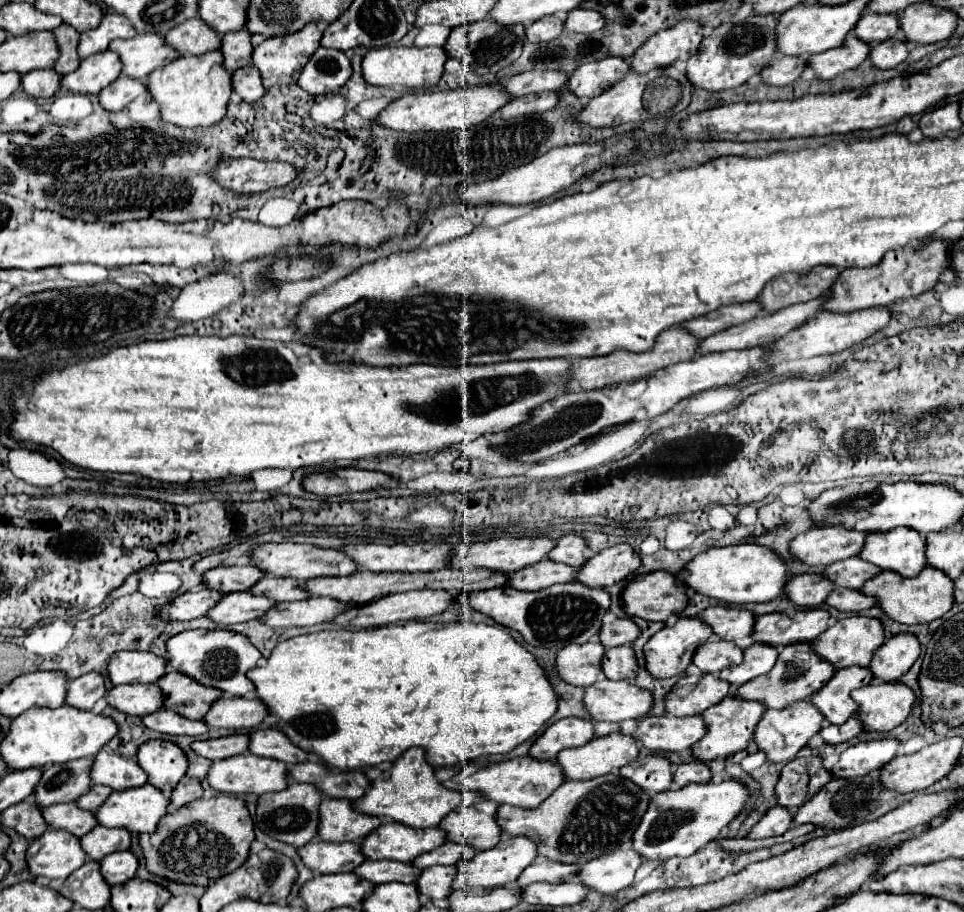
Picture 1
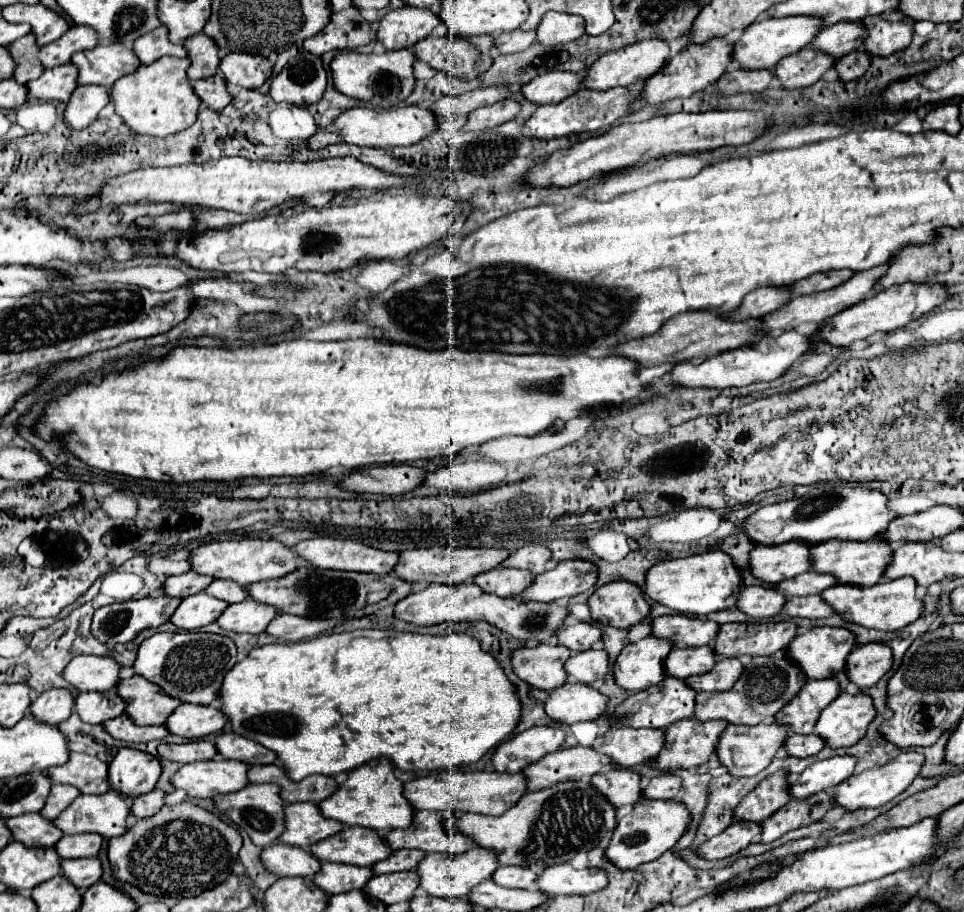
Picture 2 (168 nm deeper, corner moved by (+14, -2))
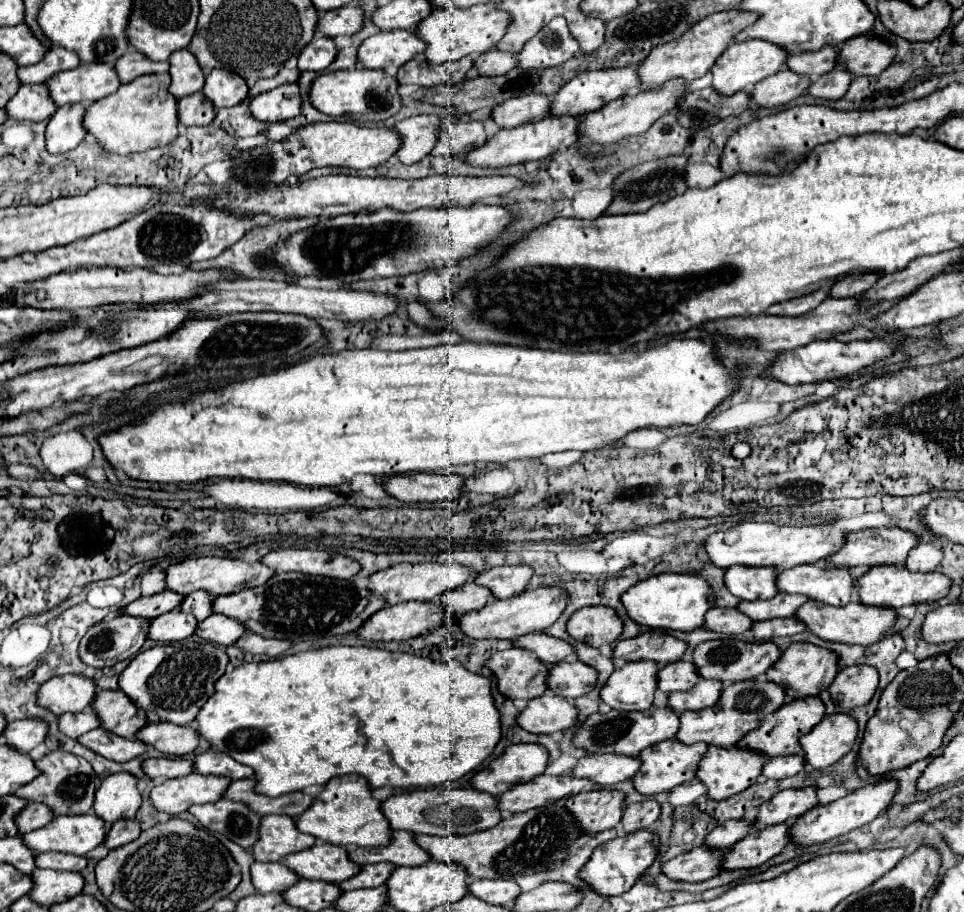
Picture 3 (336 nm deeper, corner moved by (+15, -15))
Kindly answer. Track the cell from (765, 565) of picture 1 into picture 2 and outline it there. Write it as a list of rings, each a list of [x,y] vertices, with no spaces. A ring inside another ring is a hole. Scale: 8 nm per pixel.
[[[707,551],[685,559],[659,561],[647,571],[643,593],[647,601],[661,603],[675,613],[701,617],[713,611],[733,607],[739,589],[741,589],[741,573],[735,569],[731,557],[725,555],[723,551]]]

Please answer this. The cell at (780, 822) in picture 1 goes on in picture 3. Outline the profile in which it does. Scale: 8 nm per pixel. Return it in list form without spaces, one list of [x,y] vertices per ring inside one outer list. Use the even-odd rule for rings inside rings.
[[[694,848],[674,860],[668,860],[662,864],[662,872],[672,880],[684,880],[684,882],[704,882],[720,874],[716,870],[716,864],[720,864],[720,856],[724,852],[716,852],[714,848]]]

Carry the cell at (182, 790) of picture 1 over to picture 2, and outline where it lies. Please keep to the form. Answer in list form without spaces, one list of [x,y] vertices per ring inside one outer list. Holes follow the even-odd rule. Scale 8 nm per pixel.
[[[153,789],[151,793],[139,795],[131,805],[131,815],[137,817],[137,819],[151,817],[163,807],[163,799],[165,799],[165,793],[159,791],[159,789]]]

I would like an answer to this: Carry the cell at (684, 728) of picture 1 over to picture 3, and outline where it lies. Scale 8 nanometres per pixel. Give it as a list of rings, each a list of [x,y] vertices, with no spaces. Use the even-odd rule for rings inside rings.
[[[586,754],[578,760],[574,768],[574,776],[590,778],[598,784],[616,784],[622,780],[630,780],[640,768],[638,756],[620,756],[620,754]]]

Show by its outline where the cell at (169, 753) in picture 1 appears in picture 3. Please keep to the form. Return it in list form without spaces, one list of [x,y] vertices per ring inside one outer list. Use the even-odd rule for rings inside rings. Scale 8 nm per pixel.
[[[120,772],[108,776],[96,790],[94,810],[96,816],[100,816],[104,822],[114,824],[122,818],[134,818],[140,804],[142,796],[138,792],[138,778],[128,772]]]

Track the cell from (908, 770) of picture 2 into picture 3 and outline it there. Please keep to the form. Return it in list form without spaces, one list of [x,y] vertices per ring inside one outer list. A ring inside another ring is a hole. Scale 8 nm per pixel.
[[[884,778],[876,784],[868,784],[864,788],[858,788],[854,792],[846,794],[840,800],[816,806],[796,820],[790,834],[800,842],[800,846],[810,846],[810,844],[816,844],[816,842],[826,842],[826,840],[832,840],[836,836],[842,836],[842,834],[846,834],[854,828],[860,828],[860,826],[872,822],[874,818],[878,818],[892,804],[892,800],[898,792],[898,786],[900,784],[898,784],[896,778]]]

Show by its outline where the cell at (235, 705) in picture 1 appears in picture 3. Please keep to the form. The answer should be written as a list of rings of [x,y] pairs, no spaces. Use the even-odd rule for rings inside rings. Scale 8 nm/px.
[[[168,722],[148,724],[136,734],[136,738],[172,756],[192,754],[200,744],[200,734],[196,732],[196,728],[168,724]]]

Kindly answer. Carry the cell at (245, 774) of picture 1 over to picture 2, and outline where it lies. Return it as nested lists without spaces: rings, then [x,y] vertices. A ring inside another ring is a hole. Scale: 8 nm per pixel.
[[[225,759],[195,761],[181,765],[171,783],[175,789],[185,789],[191,799],[203,799],[219,793],[239,791],[249,781],[245,779],[247,765]]]

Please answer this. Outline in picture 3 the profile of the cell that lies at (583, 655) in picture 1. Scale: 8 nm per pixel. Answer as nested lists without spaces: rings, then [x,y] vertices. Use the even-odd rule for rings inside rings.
[[[524,648],[496,652],[486,666],[498,676],[498,690],[512,700],[532,700],[548,688],[548,666]]]

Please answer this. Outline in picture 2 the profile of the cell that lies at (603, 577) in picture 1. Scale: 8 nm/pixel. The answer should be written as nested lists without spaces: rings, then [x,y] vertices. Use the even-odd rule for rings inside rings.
[[[561,561],[555,569],[549,569],[537,577],[533,577],[531,585],[519,595],[519,601],[539,601],[551,603],[561,597],[579,595],[595,585],[597,569],[587,561]]]

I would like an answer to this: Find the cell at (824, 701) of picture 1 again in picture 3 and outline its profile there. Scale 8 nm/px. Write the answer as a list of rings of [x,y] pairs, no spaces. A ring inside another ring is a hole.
[[[818,696],[792,700],[792,702],[784,704],[784,706],[782,706],[778,712],[774,712],[772,716],[764,718],[762,724],[760,724],[760,728],[748,732],[748,734],[738,742],[738,746],[742,746],[742,748],[752,748],[752,750],[756,750],[756,752],[768,754],[770,758],[772,758],[772,756],[786,756],[786,754],[802,754],[800,738],[802,738],[804,734],[808,734],[808,732],[814,728],[814,724],[818,724],[824,716],[826,716],[826,706],[824,706],[824,702],[822,702]]]

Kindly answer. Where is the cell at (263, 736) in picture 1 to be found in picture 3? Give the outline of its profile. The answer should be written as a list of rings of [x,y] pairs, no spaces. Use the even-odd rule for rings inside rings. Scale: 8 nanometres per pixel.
[[[208,750],[196,756],[194,768],[200,774],[214,774],[214,776],[226,776],[230,780],[240,780],[240,778],[254,778],[252,768],[242,766],[240,762],[232,760],[232,756],[216,750]]]

